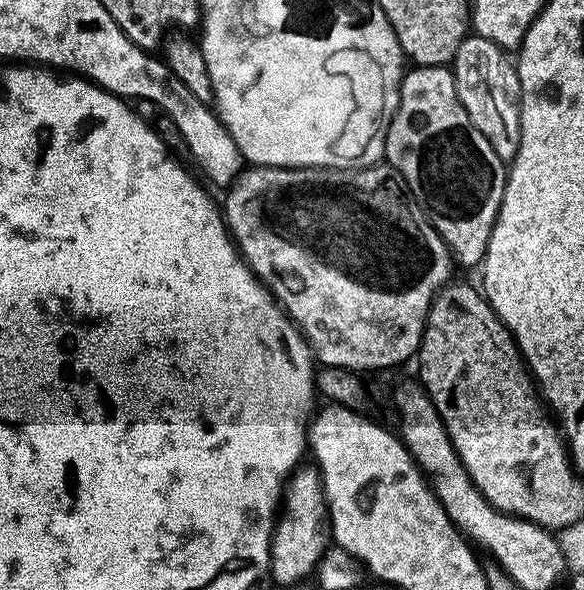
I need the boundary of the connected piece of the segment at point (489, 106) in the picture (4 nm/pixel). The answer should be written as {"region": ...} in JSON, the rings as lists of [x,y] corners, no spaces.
{"region":[[[468,36],[457,48],[453,59],[457,96],[461,100],[461,104],[465,104],[465,112],[469,112],[469,120],[473,120],[473,124],[477,124],[477,132],[481,132],[485,136],[485,140],[489,140],[489,144],[493,144],[493,152],[497,152],[497,156],[504,164],[509,164],[514,160],[519,147],[519,107],[517,105],[519,76],[512,59],[510,62],[507,58],[510,57],[500,46],[478,36]]]}

